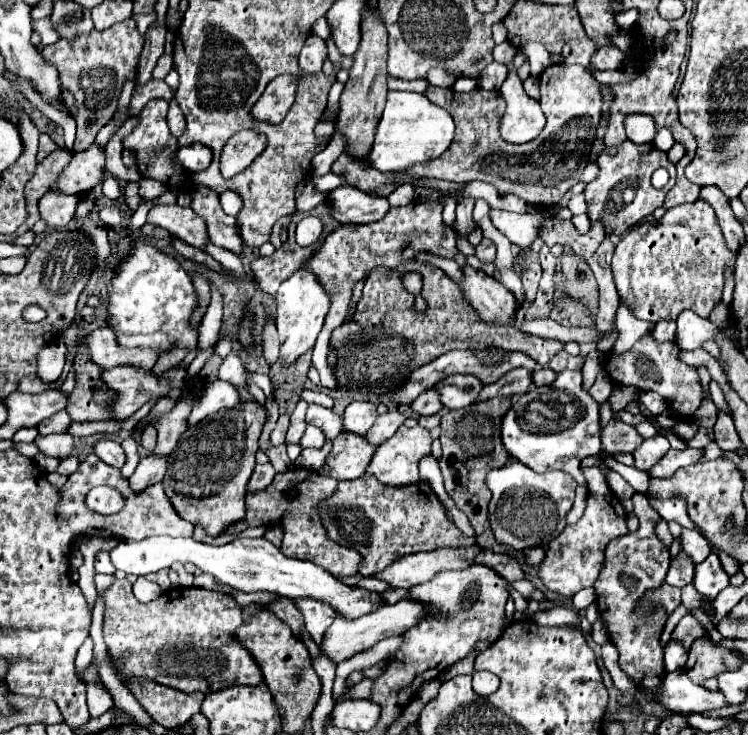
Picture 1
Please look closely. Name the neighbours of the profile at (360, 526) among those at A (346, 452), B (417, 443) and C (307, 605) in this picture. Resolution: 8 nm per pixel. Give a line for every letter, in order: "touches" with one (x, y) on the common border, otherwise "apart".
A: touches (351, 479)
B: touches (390, 485)
C: apart

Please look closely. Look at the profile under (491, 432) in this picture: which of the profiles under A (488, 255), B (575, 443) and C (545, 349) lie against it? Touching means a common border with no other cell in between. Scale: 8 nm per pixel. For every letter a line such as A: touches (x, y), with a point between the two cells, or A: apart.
A: apart
B: touches (500, 430)
C: apart

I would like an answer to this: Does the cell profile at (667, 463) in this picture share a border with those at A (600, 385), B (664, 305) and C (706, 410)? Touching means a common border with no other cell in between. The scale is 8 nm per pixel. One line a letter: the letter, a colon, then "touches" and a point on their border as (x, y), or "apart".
A: apart
B: apart
C: apart

